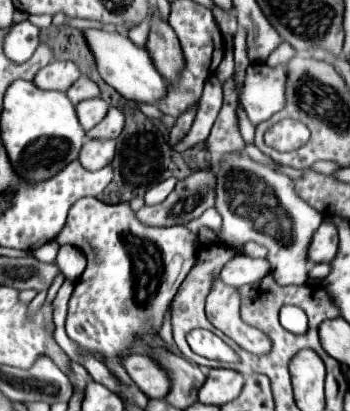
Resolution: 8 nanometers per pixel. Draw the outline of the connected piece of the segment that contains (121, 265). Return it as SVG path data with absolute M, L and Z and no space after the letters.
M97 198L77 200L67 216L67 222L61 234L55 238L59 244L71 244L81 248L87 258L87 268L83 276L75 282L75 292L69 300L67 314L67 336L83 350L91 354L101 354L103 362L117 374L117 378L125 384L135 384L127 370L123 368L123 358L129 356L135 340L139 336L155 336L159 334L165 312L175 296L175 282L181 282L183 270L181 258L191 258L191 246L199 246L197 236L193 236L185 226L149 226L143 224L127 202L121 204L105 204Z

